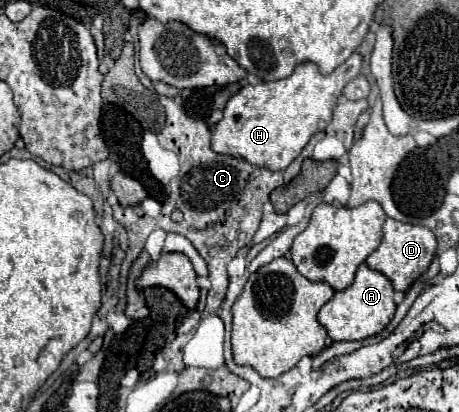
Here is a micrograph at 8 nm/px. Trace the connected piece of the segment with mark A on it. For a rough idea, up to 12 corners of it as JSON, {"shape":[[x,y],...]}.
{"shape":[[362,264],[352,286],[320,308],[334,342],[364,340],[390,324],[390,280]]}

